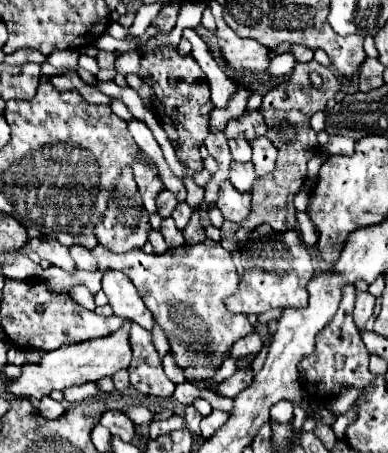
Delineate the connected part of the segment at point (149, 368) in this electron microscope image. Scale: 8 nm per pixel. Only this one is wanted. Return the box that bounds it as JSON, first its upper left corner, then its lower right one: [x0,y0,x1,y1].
[129,323,175,398]

